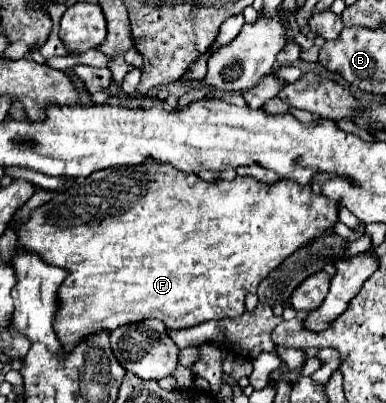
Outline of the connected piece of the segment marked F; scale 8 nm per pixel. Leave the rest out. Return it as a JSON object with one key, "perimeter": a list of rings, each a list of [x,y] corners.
{"perimeter":[[[143,164],[143,168],[105,168],[95,172],[93,176],[87,176],[85,180],[79,178],[75,184],[71,184],[67,190],[55,194],[53,200],[39,206],[31,220],[17,226],[19,230],[19,248],[29,248],[33,252],[39,252],[47,264],[67,268],[69,276],[59,288],[59,316],[55,320],[55,332],[59,340],[63,340],[63,348],[71,350],[77,342],[81,342],[87,334],[99,332],[99,330],[113,330],[119,324],[129,322],[141,322],[147,318],[159,318],[165,322],[167,330],[179,330],[179,328],[191,328],[195,324],[207,322],[207,320],[223,320],[223,318],[237,318],[245,312],[245,296],[257,292],[259,284],[287,258],[291,252],[297,252],[303,248],[303,244],[309,244],[313,238],[325,236],[333,232],[333,226],[339,222],[339,202],[331,200],[323,194],[313,194],[311,184],[301,186],[293,180],[277,180],[273,184],[263,184],[251,176],[235,176],[231,182],[227,180],[215,180],[207,182],[199,178],[197,174],[185,174],[177,168],[171,168],[171,164]]]}

